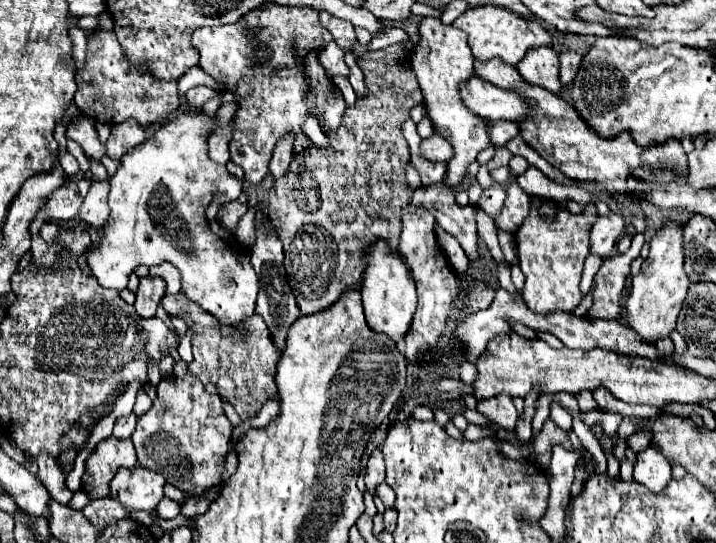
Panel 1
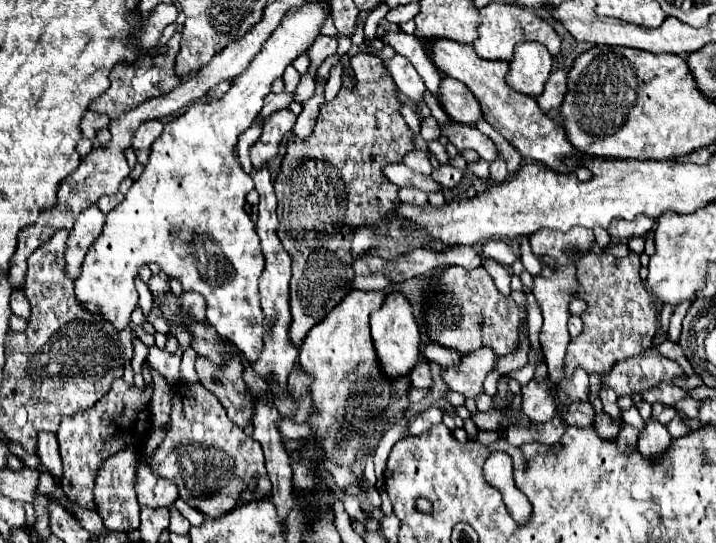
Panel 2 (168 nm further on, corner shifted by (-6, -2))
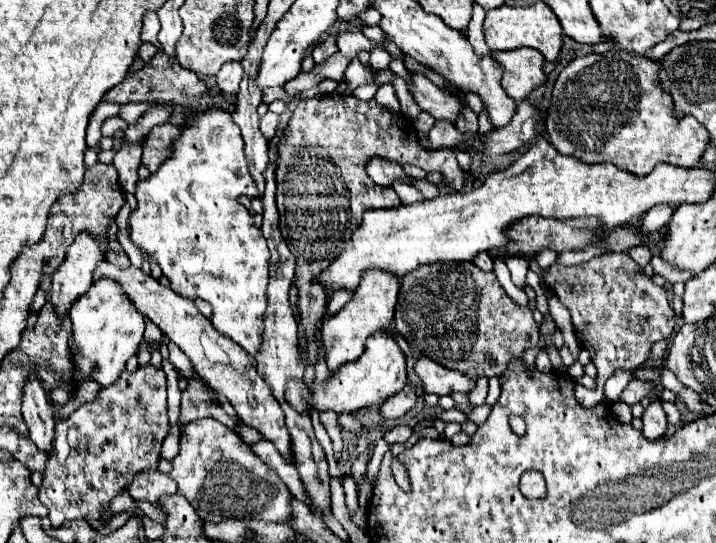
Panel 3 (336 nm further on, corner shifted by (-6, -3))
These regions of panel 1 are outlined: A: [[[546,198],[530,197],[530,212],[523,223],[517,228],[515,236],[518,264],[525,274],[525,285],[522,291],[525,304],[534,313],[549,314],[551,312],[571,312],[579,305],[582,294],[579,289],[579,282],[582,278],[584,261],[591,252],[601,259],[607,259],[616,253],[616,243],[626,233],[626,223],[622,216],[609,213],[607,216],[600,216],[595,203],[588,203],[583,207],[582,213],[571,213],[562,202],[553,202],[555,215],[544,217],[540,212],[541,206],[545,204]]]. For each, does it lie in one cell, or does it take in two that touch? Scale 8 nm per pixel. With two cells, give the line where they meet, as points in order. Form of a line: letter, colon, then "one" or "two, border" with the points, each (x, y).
A: two, border (599, 215), (589, 230), (590, 251)

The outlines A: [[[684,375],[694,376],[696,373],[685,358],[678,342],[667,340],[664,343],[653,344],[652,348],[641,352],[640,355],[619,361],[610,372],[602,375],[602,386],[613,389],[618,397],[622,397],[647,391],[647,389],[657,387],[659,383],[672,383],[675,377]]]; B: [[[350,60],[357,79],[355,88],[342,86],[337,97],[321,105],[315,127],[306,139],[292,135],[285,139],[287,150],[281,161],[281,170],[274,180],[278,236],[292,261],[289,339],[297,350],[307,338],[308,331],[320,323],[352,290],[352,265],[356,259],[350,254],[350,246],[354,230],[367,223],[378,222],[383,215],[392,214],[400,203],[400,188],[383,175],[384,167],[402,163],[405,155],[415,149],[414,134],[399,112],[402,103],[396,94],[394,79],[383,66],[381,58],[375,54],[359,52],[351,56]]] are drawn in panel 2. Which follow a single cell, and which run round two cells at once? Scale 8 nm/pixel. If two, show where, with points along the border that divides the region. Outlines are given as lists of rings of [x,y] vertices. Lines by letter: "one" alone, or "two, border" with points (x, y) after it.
A: two, border (653, 347), (664, 356), (674, 360), (682, 368), (684, 374)
B: one

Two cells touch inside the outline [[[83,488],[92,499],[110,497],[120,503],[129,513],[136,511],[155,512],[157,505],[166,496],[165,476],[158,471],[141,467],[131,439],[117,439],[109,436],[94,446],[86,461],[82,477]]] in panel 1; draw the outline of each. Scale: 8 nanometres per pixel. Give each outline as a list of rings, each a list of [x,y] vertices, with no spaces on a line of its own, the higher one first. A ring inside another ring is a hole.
[[[109,436],[94,446],[86,461],[82,477],[83,488],[92,499],[110,497],[109,482],[119,468],[133,468],[138,464],[131,439]]]
[[[137,464],[136,467],[116,471],[116,476],[109,482],[109,494],[129,513],[153,513],[166,496],[164,485],[166,480],[163,474]]]

